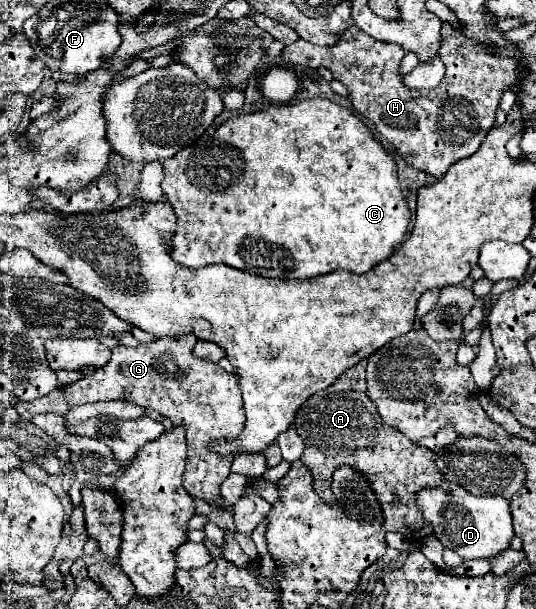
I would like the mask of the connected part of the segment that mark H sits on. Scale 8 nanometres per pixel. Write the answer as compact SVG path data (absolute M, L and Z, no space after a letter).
M442 24L440 38L440 60L446 66L446 76L434 90L408 90L398 74L404 56L402 48L374 40L354 26L342 34L342 40L334 48L296 40L284 48L282 58L300 66L328 68L350 90L350 102L358 114L376 126L408 166L442 178L454 162L472 156L490 128L494 128L502 94L518 84L518 60L492 54L486 46L456 32L448 24Z

